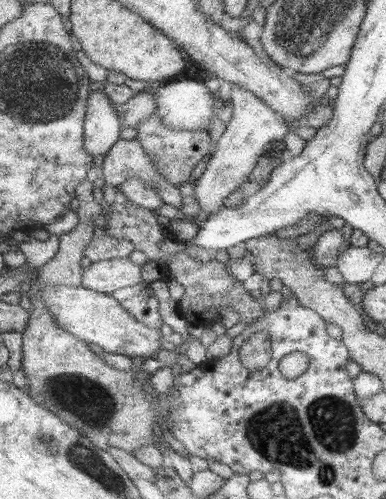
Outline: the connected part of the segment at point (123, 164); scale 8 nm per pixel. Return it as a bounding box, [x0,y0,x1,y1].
[102,138,184,208]

